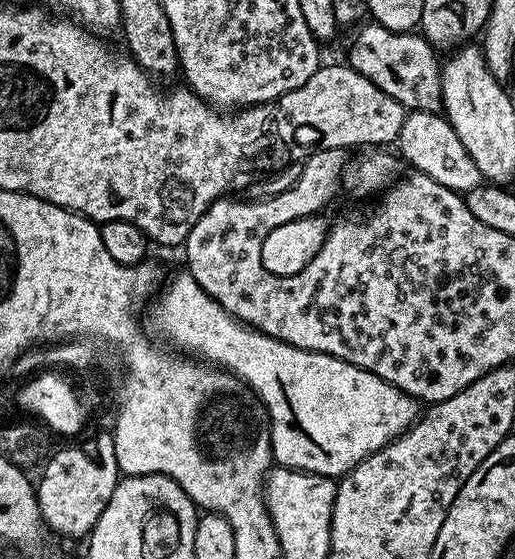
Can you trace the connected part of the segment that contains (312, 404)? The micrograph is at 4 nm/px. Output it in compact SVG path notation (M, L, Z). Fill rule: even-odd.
M181 272L181 275L167 286L152 303L154 324L167 337L174 338L201 354L218 358L213 360L235 372L236 377L248 389L250 386L261 397L261 402L269 413L267 429L273 443L273 461L277 466L290 466L293 470L306 470L322 476L344 476L351 468L355 468L355 464L359 464L388 442L395 441L417 421L417 399L395 388L395 384L355 364L345 362L342 358L330 354L316 354L313 350L300 350L271 336L260 334L253 327L232 318L187 272Z

